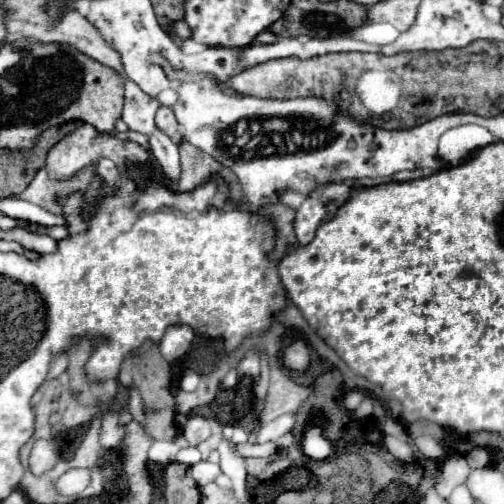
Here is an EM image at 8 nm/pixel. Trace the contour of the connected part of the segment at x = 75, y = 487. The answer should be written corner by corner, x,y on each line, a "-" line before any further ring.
73,469
71,473
65,473
59,481
57,481
57,489
63,495
75,495
79,491
83,491
89,483
89,473
87,469

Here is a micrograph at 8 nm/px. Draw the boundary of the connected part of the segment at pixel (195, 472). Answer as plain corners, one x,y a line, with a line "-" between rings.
201,461
201,463
193,465
191,475
193,475
195,483
199,487
203,487
207,483
213,483
215,481
215,467
217,467
217,463
209,463
209,461

